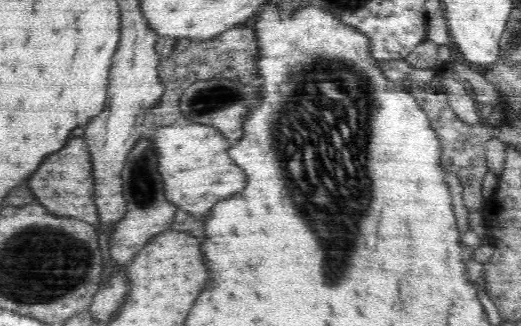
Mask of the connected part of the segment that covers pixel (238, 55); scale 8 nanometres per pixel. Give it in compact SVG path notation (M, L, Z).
M239 26L232 27L212 37L206 41L192 41L191 39L178 40L178 43L174 46L172 53L165 58L161 58L159 61L158 77L160 83L165 87L163 96L157 101L156 105L148 108L144 112L143 129L145 132L164 127L166 125L172 125L173 123L156 123L156 121L172 121L172 119L178 119L180 117L180 110L178 98L183 93L185 88L190 87L196 81L206 81L208 79L220 78L220 79L232 79L241 80L242 83L251 84L256 82L258 71L256 69L257 62L257 41L253 29L250 27L239 28Z

